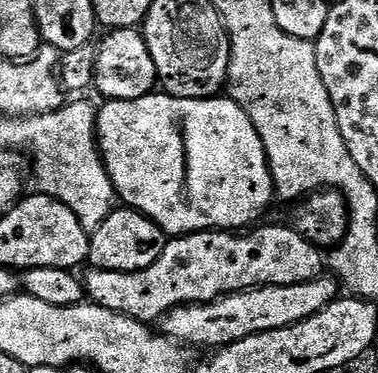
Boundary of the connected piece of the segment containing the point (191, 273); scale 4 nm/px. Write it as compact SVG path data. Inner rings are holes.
M261 226L239 234L224 230L200 230L197 234L171 237L156 264L136 272L91 269L91 274L84 278L85 289L89 297L91 294L93 303L117 314L135 318L138 322L154 324L180 306L200 306L216 302L228 294L252 290L255 286L291 286L310 282L323 273L323 251L305 234L297 229L289 230L286 226Z

